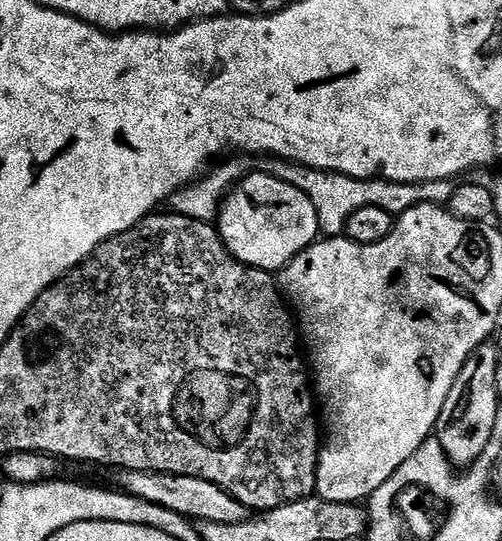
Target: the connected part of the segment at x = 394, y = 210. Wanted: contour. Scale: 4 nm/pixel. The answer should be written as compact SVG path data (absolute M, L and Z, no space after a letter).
M229 157L218 162L212 170L202 174L189 186L176 191L171 200L172 210L178 215L192 215L204 223L213 223L220 216L225 196L252 171L262 171L264 175L279 177L279 181L287 181L287 185L295 185L295 189L304 193L307 201L311 201L311 205L315 205L319 217L319 232L325 237L344 236L347 217L351 217L351 213L355 213L355 209L375 205L375 209L387 209L387 213L396 217L415 205L448 204L454 189L454 184L448 179L434 183L388 183L386 179L356 179L330 171L301 167L297 163L288 163L285 159Z

